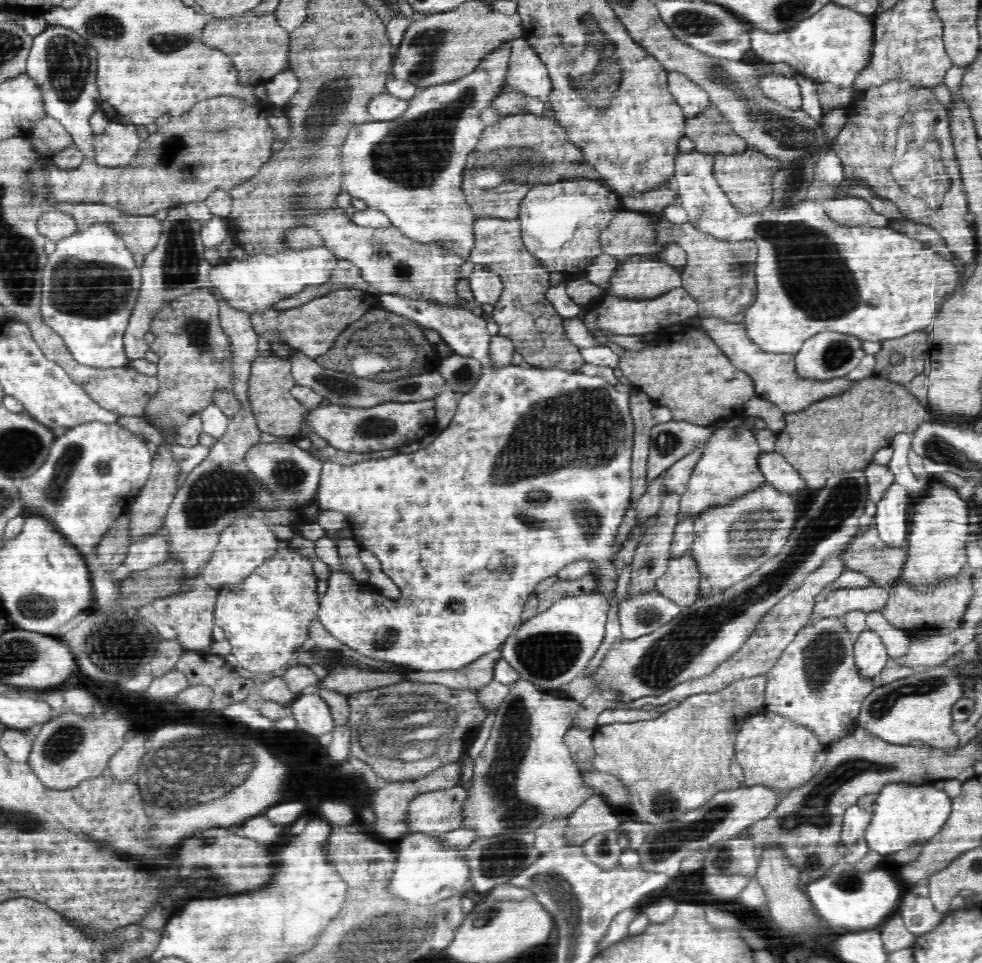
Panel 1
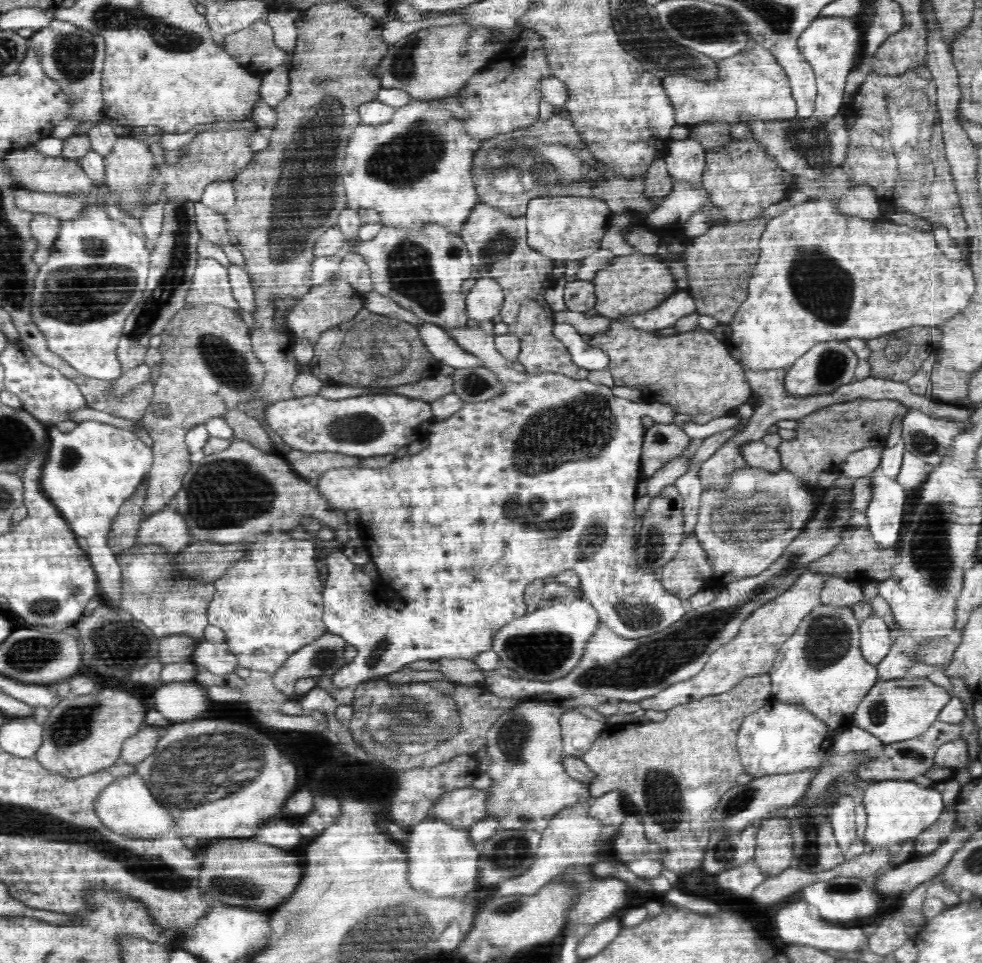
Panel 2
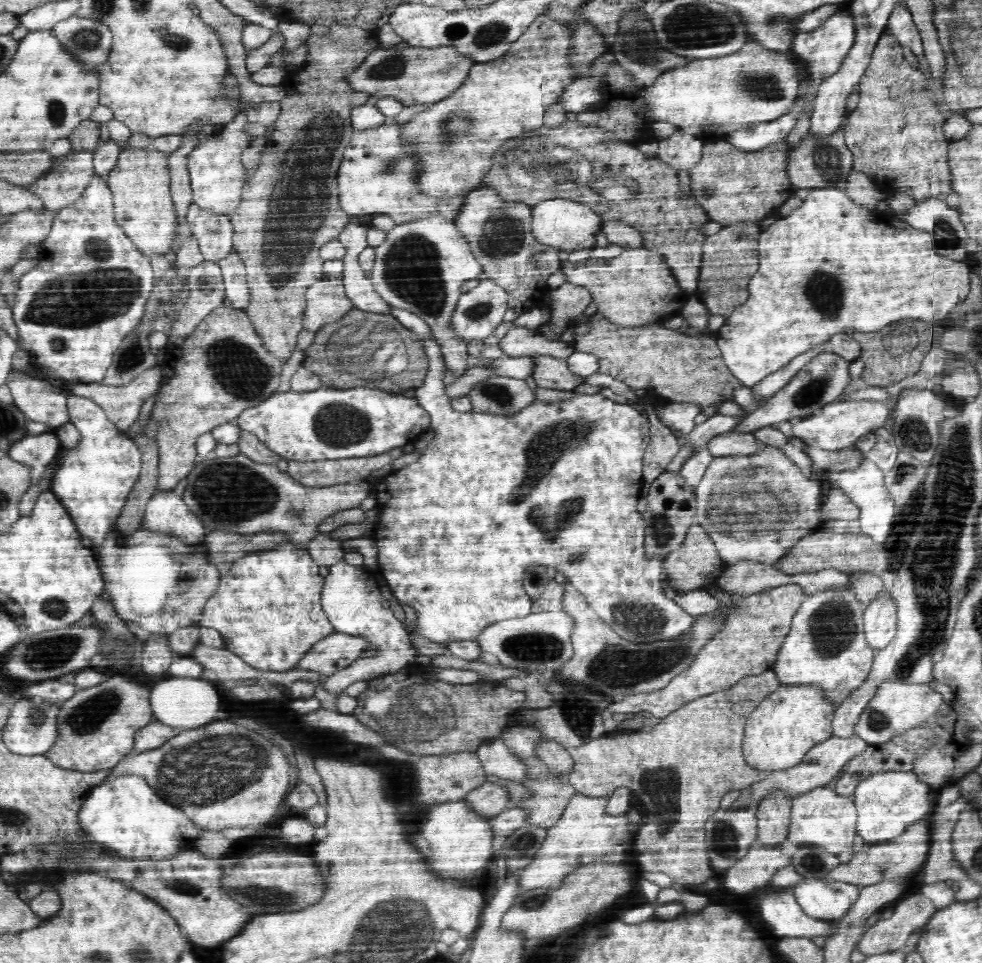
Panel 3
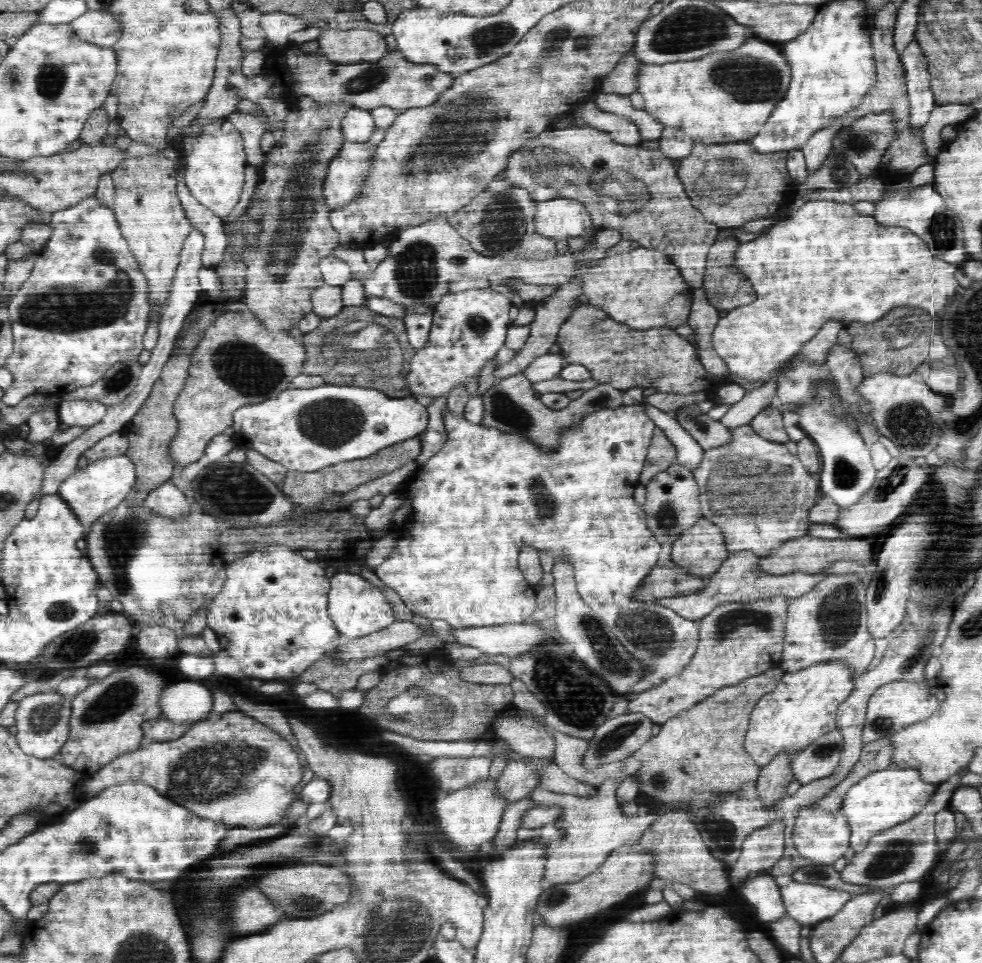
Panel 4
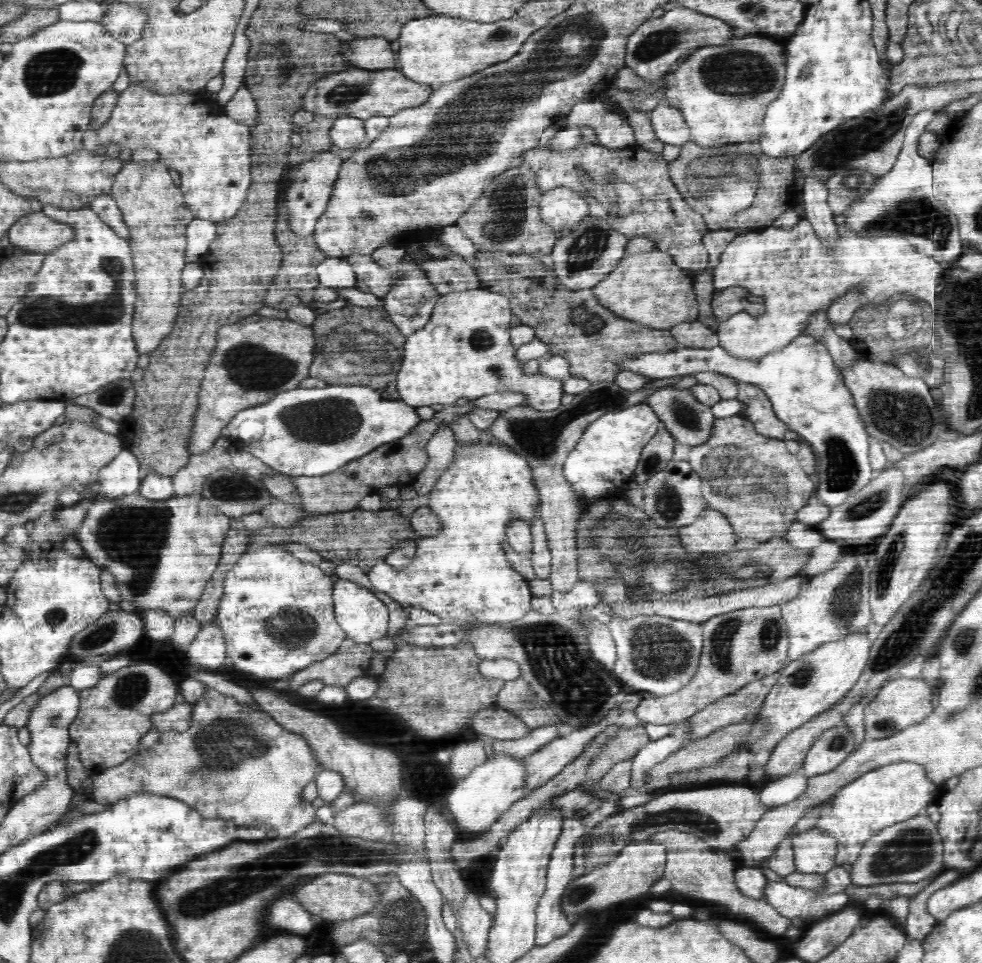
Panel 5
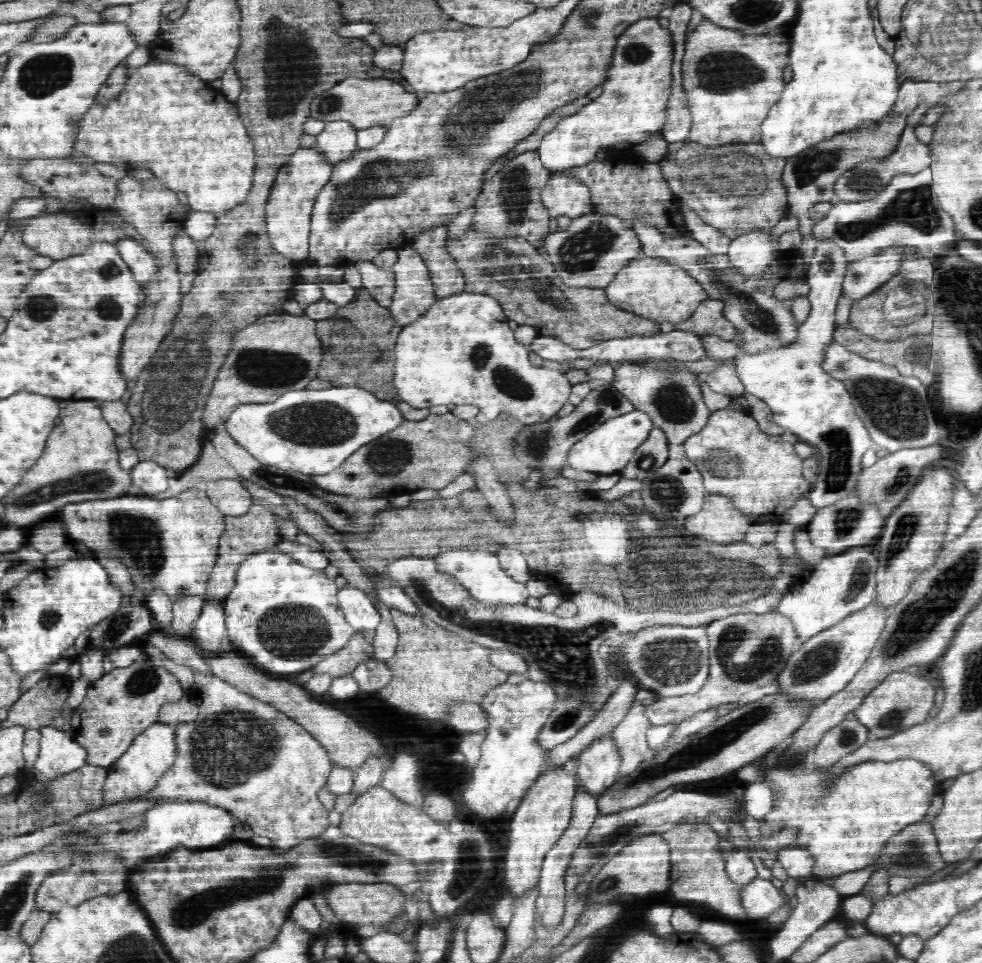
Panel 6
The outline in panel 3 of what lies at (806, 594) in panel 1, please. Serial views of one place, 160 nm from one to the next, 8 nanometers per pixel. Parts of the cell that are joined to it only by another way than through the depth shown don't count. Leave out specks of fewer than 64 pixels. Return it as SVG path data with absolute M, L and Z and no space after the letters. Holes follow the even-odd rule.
M798 584L781 585L738 598L738 606L732 610L730 618L726 618L725 628L704 646L685 672L674 677L658 692L640 693L624 698L622 702L611 702L606 713L628 716L630 713L650 712L652 716L661 719L687 702L729 689L744 677L772 669L784 637L792 628L793 616L807 598Z

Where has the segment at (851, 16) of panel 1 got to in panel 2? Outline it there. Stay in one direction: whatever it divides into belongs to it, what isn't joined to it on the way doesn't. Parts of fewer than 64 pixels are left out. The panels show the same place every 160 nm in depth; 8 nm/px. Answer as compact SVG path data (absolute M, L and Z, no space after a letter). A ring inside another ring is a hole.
M840 15L818 17L802 31L802 36L798 36L798 50L802 53L803 60L806 60L813 69L817 82L813 116L819 121L828 120L838 114L843 104L847 76L859 64L864 44L864 31L858 25L857 17L846 18Z

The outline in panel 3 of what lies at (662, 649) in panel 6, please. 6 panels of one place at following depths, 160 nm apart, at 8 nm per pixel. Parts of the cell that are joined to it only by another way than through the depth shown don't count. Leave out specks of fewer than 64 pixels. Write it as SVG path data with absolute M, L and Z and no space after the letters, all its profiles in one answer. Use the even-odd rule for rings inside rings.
M423 340L422 344L424 344L425 351L429 356L429 373L426 374L426 378L424 383L420 388L415 389L415 396L417 397L418 403L421 404L422 409L426 410L426 413L430 416L431 419L431 430L433 432L431 443L428 445L428 448L424 450L424 454L421 454L421 457L418 458L415 462L410 463L410 466L402 467L396 474L392 474L392 476L388 476L384 482L380 482L380 484L370 484L370 488L374 486L374 490L372 490L372 494L376 496L376 502L378 502L378 508L384 512L384 516L382 516L382 520L380 520L380 524L378 524L378 528L376 528L376 534L374 534L374 544L375 550L377 552L378 557L378 570L383 573L384 578L386 580L386 584L389 586L388 590L393 593L393 596L396 597L401 604L406 604L406 606L410 606L410 608L414 608L416 612L418 612L418 628L412 628L412 624L400 624L398 619L392 618L392 624L390 622L386 622L386 624L364 624L364 616L362 616L362 608L352 608L352 606L348 606L348 588L342 588L342 570L334 570L334 565L329 567L329 573L324 578L324 586L321 594L321 605L323 606L324 612L327 614L327 618L329 622L334 627L334 632L336 633L346 633L349 635L362 637L363 640L370 640L372 642L372 646L374 646L374 651L370 654L370 664L352 664L350 666L346 666L342 670L336 672L336 674L332 674L332 676L324 679L324 689L328 693L338 693L344 694L343 690L355 682L358 681L368 681L370 679L374 679L374 676L380 676L380 674L391 675L397 673L400 669L406 668L406 664L408 662L415 662L416 657L418 656L413 644L410 644L410 630L412 630L412 634L420 634L420 636L438 644L448 644L448 642L454 641L476 641L478 636L480 636L481 632L488 626L494 625L501 621L506 621L508 619L514 619L519 617L524 617L528 614L532 614L531 606L533 605L533 600L526 594L526 591L523 587L523 578L526 570L529 570L532 566L540 566L547 568L548 566L552 566L556 571L563 572L563 574L571 581L571 583L586 597L587 603L595 610L595 613L599 616L599 618L610 627L614 629L616 634L619 634L622 638L625 638L628 642L648 642L654 641L656 642L658 639L668 639L675 638L676 635L680 635L683 632L686 632L688 628L690 628L691 623L694 622L695 616L689 615L682 607L678 606L676 602L674 602L673 596L667 595L663 588L661 588L661 580L663 578L663 574L665 572L663 567L663 558L662 557L646 557L645 551L645 528L643 514L638 513L638 509L636 509L636 505L638 504L638 499L641 498L640 491L643 488L643 485L646 483L643 481L643 462L644 462L644 454L646 452L646 448L648 444L650 444L650 421L646 416L646 413L641 409L634 409L629 406L628 403L614 403L612 399L606 398L605 395L602 395L598 392L598 394L580 394L580 396L574 394L566 397L566 400L556 400L556 402L545 402L544 399L541 399L539 396L539 391L536 391L536 400L532 402L532 404L528 404L525 410L522 410L519 414L515 416L500 416L500 415L492 415L486 414L486 412L476 412L470 411L466 413L457 413L456 410L452 409L451 406L451 398L446 395L446 387L444 385L444 371L445 371L445 361L443 355L441 354L441 349L439 348L439 343L434 340Z

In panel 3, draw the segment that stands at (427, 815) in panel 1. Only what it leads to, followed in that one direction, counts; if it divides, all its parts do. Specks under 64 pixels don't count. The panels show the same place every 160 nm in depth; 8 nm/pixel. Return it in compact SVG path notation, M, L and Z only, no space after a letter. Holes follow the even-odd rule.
M486 781L482 786L468 792L462 801L477 816L490 819L511 808L509 800L508 789L504 785Z

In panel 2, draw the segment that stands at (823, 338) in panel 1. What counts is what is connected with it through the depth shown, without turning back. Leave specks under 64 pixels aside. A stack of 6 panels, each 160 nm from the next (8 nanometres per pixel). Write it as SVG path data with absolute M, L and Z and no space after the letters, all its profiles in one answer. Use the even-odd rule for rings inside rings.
M832 340L819 343L800 356L792 367L788 368L784 386L785 391L794 398L832 394L834 390L855 382L855 370L859 359L844 341Z

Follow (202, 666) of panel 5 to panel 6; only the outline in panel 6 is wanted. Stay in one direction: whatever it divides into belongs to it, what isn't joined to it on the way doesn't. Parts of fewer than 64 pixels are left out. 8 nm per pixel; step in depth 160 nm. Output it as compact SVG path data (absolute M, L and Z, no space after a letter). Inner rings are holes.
M224 600L205 602L191 632L193 644L208 653L230 652L230 641L226 636L226 615L223 602Z

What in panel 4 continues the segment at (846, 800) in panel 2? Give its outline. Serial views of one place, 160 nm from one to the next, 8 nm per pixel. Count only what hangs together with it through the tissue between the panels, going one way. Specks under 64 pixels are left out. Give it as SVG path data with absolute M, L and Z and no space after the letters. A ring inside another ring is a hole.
M815 803L798 810L792 841L798 853L808 862L833 866L850 848L850 825L839 810L825 812L820 808L813 808L814 805Z

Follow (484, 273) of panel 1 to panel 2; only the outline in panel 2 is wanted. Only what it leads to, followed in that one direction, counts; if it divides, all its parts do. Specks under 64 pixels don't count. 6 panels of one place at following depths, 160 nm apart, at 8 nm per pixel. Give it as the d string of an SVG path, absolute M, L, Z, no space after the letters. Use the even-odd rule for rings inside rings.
M476 275L474 286L465 295L467 318L474 322L492 321L500 314L504 301L504 291L496 280Z

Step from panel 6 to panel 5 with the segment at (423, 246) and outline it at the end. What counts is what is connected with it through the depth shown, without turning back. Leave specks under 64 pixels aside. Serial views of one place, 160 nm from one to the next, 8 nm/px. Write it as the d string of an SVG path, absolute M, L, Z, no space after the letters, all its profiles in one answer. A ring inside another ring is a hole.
M459 255L446 260L426 261L422 270L441 295L478 289L480 286L473 267Z

